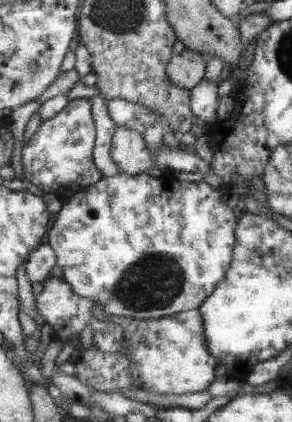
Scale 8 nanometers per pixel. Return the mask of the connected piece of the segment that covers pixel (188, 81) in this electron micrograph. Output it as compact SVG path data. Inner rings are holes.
M186 49L175 54L167 72L174 85L192 90L205 79L207 63L208 57Z

